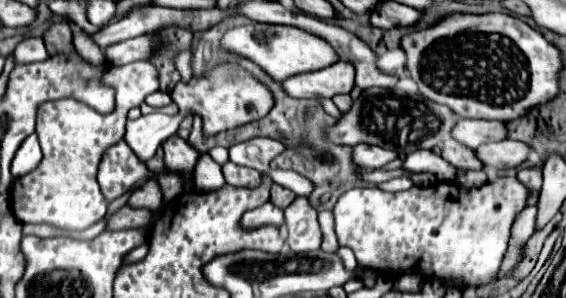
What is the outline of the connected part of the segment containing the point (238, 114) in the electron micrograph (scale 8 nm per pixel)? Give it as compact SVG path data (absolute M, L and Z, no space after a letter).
M232 62L214 66L208 74L192 76L190 82L178 82L170 96L178 104L178 118L184 120L188 114L198 114L202 118L202 130L206 138L224 130L232 130L236 126L244 126L252 120L260 120L274 106L272 92L250 72Z

